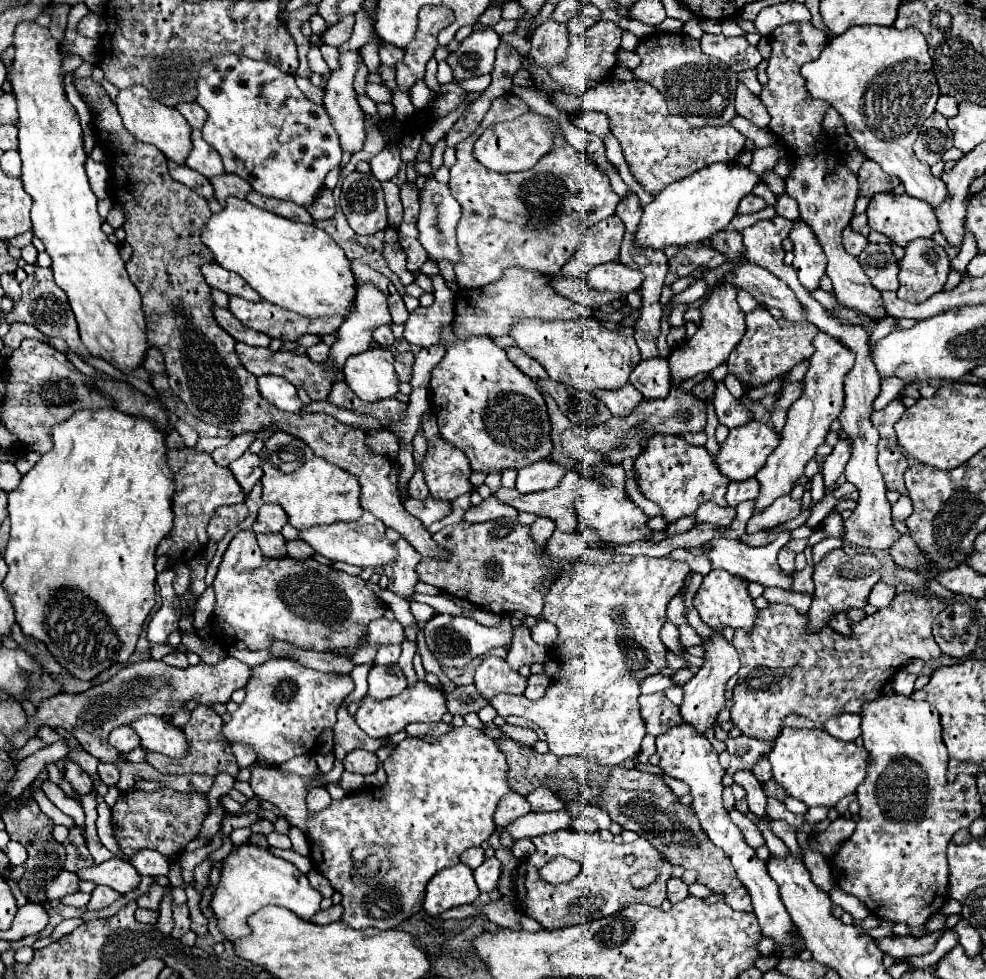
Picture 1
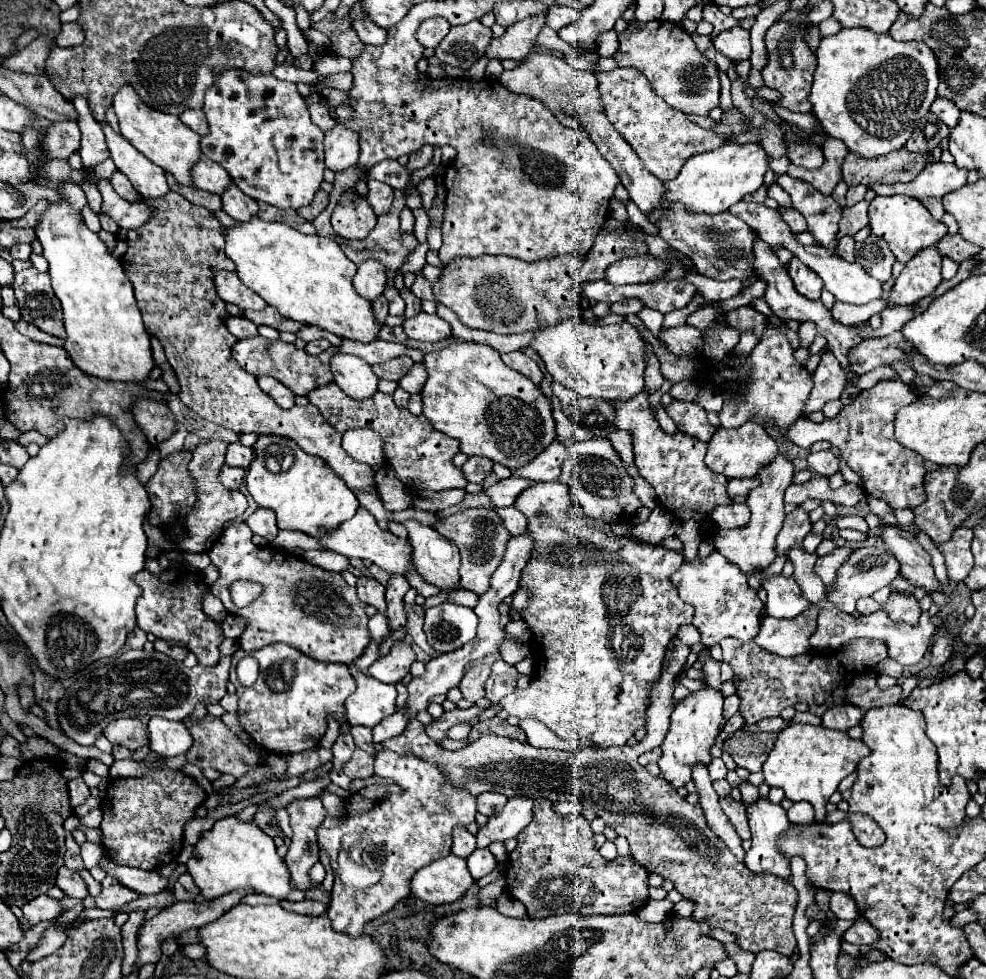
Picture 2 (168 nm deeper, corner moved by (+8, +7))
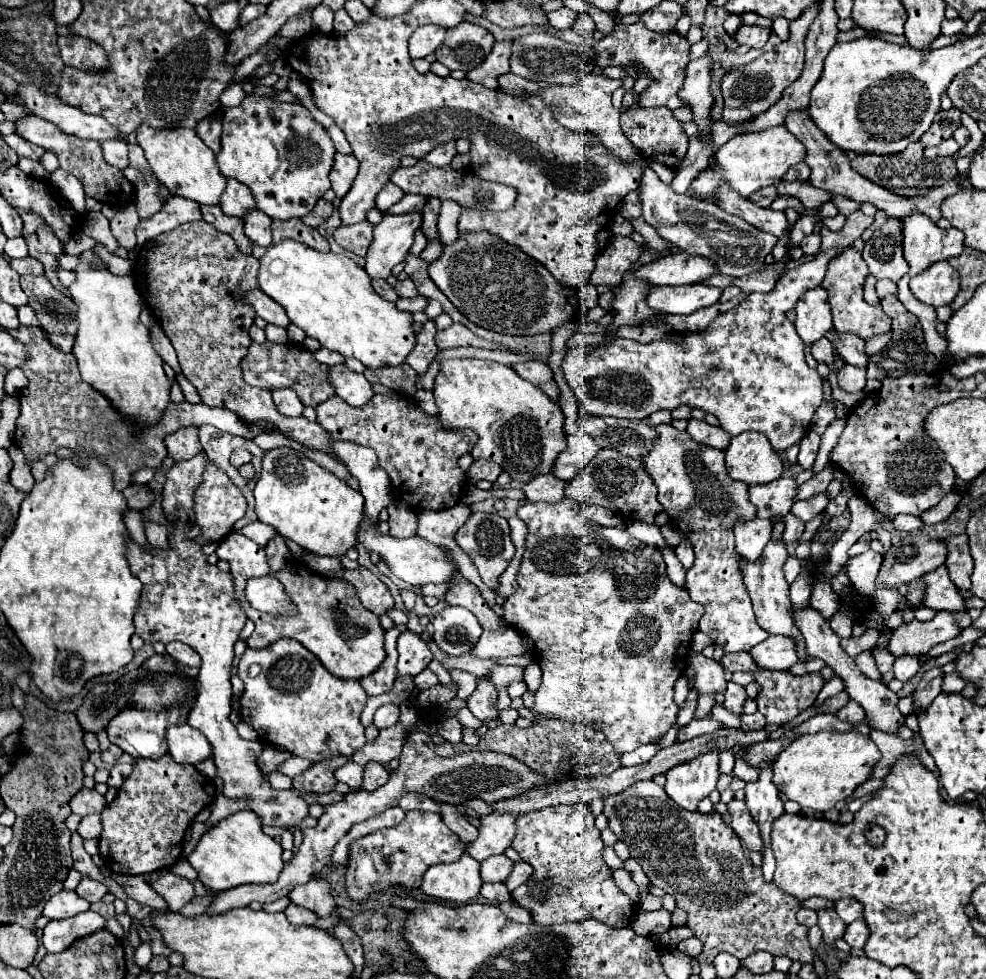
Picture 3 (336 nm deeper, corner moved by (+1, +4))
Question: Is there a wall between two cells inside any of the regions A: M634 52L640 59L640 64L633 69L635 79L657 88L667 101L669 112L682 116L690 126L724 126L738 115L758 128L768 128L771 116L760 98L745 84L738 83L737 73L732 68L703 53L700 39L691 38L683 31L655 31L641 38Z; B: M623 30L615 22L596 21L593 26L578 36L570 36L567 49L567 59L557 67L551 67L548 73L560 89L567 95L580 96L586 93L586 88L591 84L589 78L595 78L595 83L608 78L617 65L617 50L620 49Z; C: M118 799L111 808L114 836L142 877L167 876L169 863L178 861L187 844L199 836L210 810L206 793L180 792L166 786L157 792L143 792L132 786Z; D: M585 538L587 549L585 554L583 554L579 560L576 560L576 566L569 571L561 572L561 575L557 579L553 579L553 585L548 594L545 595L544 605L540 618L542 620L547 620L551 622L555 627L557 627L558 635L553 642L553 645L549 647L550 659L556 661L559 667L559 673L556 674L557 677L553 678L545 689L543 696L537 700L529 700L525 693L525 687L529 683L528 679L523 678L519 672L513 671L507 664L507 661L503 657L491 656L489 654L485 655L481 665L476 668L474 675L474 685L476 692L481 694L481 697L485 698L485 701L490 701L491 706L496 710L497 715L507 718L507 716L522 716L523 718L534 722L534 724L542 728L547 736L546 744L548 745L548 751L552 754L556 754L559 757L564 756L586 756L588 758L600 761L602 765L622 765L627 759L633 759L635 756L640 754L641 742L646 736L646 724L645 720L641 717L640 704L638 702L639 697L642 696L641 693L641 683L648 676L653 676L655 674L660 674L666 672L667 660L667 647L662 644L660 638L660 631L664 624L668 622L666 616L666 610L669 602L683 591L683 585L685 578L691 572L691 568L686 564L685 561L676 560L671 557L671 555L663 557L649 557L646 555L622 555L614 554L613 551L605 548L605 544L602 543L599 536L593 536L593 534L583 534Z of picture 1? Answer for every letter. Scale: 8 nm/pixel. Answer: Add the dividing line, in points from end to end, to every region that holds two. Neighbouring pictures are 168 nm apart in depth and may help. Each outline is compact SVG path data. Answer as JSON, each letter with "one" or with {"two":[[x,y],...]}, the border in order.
{"A":{"two":[[738,83],[733,96],[736,114]]},"B":"one","C":{"two":[[131,857],[137,851],[148,848],[158,851],[170,861]]},"D":{"two":[[523,695],[501,692],[490,701]]}}

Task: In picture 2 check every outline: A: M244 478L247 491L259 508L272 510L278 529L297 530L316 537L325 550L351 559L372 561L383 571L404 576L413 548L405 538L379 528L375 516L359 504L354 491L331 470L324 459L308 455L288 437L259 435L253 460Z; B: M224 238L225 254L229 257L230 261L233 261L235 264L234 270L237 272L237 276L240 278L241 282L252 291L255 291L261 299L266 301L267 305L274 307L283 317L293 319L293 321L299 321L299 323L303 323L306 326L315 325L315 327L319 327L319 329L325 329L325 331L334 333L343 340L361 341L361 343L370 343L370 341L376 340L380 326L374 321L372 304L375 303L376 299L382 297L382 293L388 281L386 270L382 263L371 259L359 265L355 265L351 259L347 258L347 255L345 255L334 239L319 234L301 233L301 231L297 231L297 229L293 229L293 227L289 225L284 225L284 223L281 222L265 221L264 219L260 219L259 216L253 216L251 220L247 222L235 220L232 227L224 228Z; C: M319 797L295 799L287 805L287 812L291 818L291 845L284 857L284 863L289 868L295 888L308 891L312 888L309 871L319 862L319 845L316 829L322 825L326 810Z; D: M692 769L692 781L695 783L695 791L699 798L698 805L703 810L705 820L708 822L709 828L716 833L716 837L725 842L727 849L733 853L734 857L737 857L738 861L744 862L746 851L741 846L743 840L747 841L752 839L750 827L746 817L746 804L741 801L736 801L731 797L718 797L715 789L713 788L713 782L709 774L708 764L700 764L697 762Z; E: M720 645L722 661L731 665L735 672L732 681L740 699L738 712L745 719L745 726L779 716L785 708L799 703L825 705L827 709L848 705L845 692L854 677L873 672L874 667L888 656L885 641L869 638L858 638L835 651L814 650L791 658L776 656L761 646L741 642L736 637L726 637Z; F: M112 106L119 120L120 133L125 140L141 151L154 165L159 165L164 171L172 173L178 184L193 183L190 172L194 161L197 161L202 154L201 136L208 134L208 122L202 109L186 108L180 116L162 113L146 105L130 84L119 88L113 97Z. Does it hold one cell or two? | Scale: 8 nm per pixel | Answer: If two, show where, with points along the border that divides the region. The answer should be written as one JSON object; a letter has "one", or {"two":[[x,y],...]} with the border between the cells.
{"A":{"two":[[359,505],[348,519],[343,520],[332,528],[322,529],[316,537]]},"B":{"two":[[358,265],[352,276],[352,287],[372,303]]},"C":"one","D":{"two":[[720,798],[720,806],[728,818],[729,824],[742,840]]},"E":"one","F":{"two":[[179,116],[178,118],[184,124],[200,136]]}}

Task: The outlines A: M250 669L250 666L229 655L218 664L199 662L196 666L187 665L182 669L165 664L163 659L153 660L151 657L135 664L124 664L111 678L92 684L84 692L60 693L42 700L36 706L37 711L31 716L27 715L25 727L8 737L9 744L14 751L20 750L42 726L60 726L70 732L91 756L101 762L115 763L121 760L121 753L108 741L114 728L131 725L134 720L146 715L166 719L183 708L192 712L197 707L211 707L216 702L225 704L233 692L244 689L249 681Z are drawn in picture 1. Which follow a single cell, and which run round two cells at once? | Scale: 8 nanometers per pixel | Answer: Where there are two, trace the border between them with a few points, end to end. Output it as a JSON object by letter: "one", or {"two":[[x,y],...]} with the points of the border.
{"A":"one"}

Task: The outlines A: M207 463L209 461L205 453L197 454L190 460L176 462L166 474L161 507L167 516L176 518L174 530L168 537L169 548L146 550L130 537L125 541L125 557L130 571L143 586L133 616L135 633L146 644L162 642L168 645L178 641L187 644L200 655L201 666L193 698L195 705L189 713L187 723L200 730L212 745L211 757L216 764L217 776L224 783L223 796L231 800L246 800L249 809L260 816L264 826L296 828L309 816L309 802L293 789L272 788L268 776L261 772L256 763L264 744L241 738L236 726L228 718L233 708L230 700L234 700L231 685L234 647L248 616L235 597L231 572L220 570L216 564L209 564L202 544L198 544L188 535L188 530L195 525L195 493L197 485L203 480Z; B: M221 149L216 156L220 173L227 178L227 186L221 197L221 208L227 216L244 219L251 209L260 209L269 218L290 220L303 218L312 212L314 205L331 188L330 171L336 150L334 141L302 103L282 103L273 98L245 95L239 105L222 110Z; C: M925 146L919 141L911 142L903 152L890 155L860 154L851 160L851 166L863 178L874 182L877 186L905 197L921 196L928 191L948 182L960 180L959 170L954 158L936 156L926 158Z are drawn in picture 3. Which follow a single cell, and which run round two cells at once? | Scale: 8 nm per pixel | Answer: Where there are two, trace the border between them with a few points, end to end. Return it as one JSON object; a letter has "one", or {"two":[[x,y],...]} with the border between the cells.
{"A":"one","B":{"two":[[227,179],[231,177],[243,183],[251,192],[257,208]]},"C":"one"}

